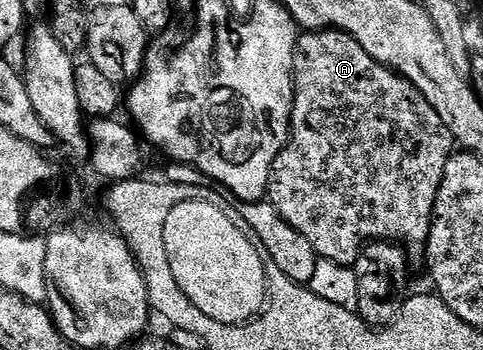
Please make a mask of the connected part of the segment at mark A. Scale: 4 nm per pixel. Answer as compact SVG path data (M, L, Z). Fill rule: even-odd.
M310 30L305 33L299 39L298 47L296 49L296 55L294 58L294 106L297 115L302 115L302 121L297 121L296 127L293 129L292 135L286 145L283 148L282 153L279 154L277 162L274 163L274 171L272 173L272 203L275 208L278 209L278 213L286 221L292 225L296 230L300 230L300 234L304 234L304 238L308 238L308 242L312 242L312 246L318 251L319 257L324 260L331 260L334 263L354 266L358 263L358 257L361 256L363 248L371 242L397 242L403 246L411 246L410 244L422 244L425 245L430 238L430 228L432 225L432 217L434 214L434 207L438 201L438 192L442 189L442 179L444 178L444 170L448 166L451 156L456 151L456 141L454 135L450 133L449 128L442 122L442 117L433 108L432 105L426 101L426 95L416 87L411 80L407 80L406 77L400 75L394 69L390 68L386 64L376 62L368 54L368 50L364 50L360 46L360 42L356 42L356 38L352 38L347 32L339 32L337 30Z

